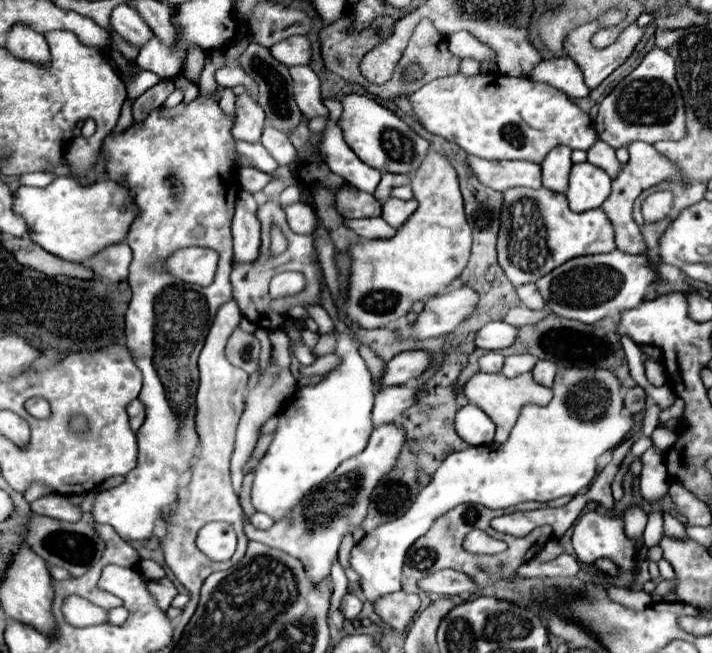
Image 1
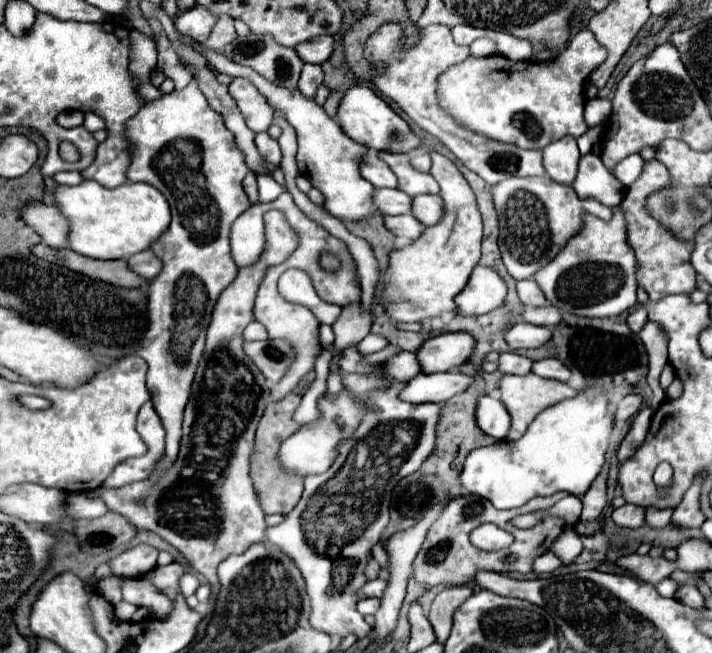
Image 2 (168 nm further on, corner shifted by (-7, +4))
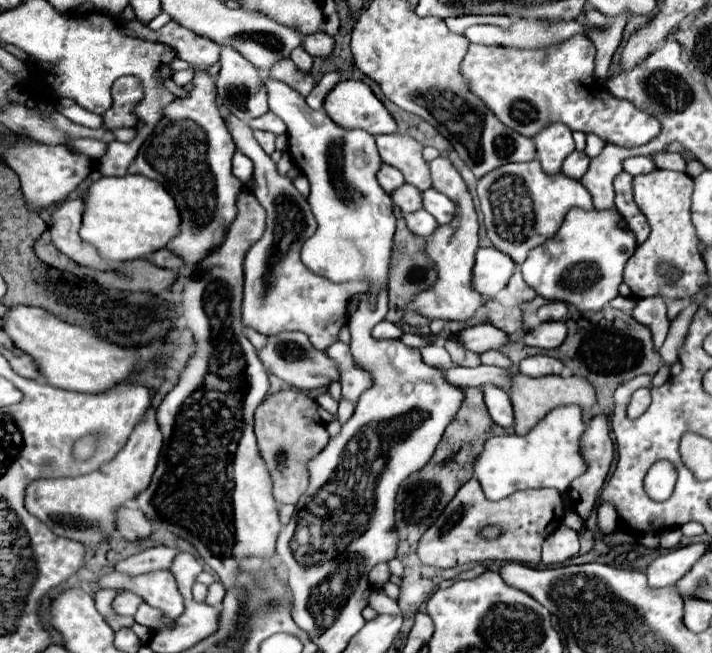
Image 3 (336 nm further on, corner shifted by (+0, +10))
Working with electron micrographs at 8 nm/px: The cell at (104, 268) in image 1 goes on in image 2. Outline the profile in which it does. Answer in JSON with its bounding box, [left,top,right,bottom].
[127,249,161,279]

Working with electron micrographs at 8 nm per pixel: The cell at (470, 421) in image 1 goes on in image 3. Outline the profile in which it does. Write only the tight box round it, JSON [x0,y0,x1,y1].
[484,385,514,427]

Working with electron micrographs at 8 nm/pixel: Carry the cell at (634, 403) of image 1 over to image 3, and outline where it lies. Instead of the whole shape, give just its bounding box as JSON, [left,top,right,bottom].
[570,415,614,519]

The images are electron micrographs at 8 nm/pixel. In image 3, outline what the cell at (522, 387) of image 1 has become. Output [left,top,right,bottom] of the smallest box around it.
[512,373,596,435]

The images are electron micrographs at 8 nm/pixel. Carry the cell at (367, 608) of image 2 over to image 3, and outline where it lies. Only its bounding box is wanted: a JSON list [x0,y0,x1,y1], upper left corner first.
[370,589,402,615]

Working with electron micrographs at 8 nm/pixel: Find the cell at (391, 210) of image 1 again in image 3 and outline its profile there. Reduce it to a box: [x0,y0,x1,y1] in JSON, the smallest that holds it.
[422,189,454,225]

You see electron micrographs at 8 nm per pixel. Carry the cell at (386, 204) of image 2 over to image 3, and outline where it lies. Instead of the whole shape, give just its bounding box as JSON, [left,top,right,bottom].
[392,183,422,213]

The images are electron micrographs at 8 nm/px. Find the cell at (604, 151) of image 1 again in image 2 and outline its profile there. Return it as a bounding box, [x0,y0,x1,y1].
[613,155,643,185]

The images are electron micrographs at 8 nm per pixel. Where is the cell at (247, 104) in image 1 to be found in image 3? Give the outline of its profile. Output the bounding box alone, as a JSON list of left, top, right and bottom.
[216,47,268,123]

